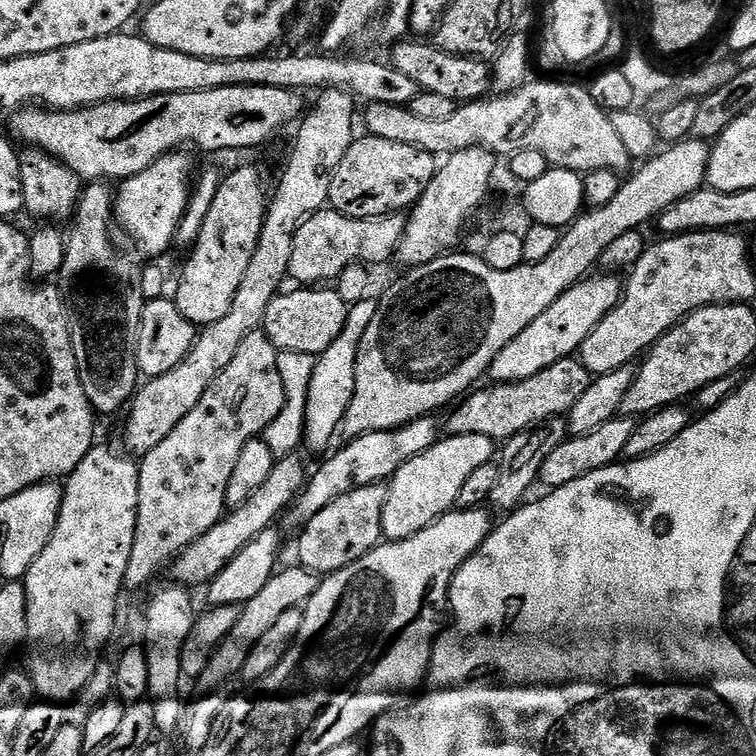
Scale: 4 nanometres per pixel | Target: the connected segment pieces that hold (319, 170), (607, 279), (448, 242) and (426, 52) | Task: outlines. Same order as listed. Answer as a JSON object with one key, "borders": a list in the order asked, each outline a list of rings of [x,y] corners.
{"borders":[[[[338,88],[323,89],[317,96],[320,97],[312,113],[310,108],[295,129],[296,145],[292,148],[292,157],[280,176],[276,192],[274,188],[271,193],[254,258],[250,258],[250,267],[242,277],[238,294],[234,294],[234,306],[230,306],[230,314],[226,314],[226,318],[221,318],[219,322],[207,325],[197,335],[190,354],[186,354],[186,358],[178,362],[174,370],[166,370],[166,374],[145,379],[137,387],[126,414],[128,425],[124,428],[124,440],[129,448],[127,451],[133,457],[144,457],[170,435],[170,430],[174,430],[174,426],[178,426],[178,422],[182,422],[182,418],[186,418],[186,414],[190,414],[190,410],[202,402],[202,394],[210,390],[214,378],[218,378],[218,374],[230,366],[246,334],[257,331],[263,325],[266,306],[270,306],[275,296],[281,295],[285,287],[284,280],[289,279],[288,267],[290,253],[294,251],[294,234],[298,234],[302,222],[310,219],[315,212],[325,211],[334,170],[338,170],[342,158],[346,158],[346,150],[350,150],[352,141],[358,136],[358,104],[349,93]]],[[[616,274],[589,275],[570,290],[566,290],[518,338],[514,338],[501,352],[498,358],[489,366],[486,376],[492,384],[513,384],[522,382],[526,378],[534,378],[542,370],[554,366],[554,362],[571,357],[579,353],[582,342],[586,342],[586,334],[614,310],[620,301],[622,280]]],[[[467,148],[447,157],[437,167],[430,186],[413,205],[402,242],[396,249],[395,259],[404,268],[425,265],[438,256],[451,251],[460,238],[468,220],[483,202],[492,184],[492,171],[498,164],[497,157],[484,148]]],[[[408,38],[391,45],[390,63],[401,74],[406,74],[406,78],[411,78],[420,91],[442,94],[442,98],[455,100],[457,105],[483,100],[489,95],[493,87],[492,70],[483,59],[474,56],[457,56],[455,52],[443,52],[435,43],[419,44],[412,39],[416,38]]]]}

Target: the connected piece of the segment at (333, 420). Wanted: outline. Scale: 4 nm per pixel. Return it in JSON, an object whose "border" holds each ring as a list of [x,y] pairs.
{"border":[[[367,296],[351,305],[342,334],[317,357],[314,375],[310,380],[310,391],[307,394],[306,422],[304,423],[305,447],[309,447],[314,452],[324,451],[343,425],[346,410],[349,409],[354,396],[358,346],[361,345],[362,335],[366,334],[367,327],[374,320],[378,306],[379,299],[374,296]]]}

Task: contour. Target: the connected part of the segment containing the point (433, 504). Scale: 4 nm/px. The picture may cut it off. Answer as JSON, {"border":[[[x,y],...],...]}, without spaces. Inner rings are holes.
{"border":[[[482,434],[445,435],[422,454],[407,460],[387,485],[388,497],[382,510],[383,539],[391,542],[417,536],[423,528],[453,511],[470,474],[478,466],[493,463],[497,452],[497,441]]]}

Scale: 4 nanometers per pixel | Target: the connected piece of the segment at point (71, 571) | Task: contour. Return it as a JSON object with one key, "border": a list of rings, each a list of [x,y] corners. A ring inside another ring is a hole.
{"border":[[[93,446],[81,464],[66,477],[68,485],[65,483],[62,488],[64,501],[54,534],[22,581],[28,603],[26,670],[34,682],[37,697],[48,702],[75,701],[79,697],[86,682],[94,678],[94,670],[102,663],[100,651],[107,646],[116,624],[116,603],[124,588],[126,566],[134,546],[140,477],[139,463],[131,455],[121,452]]]}

